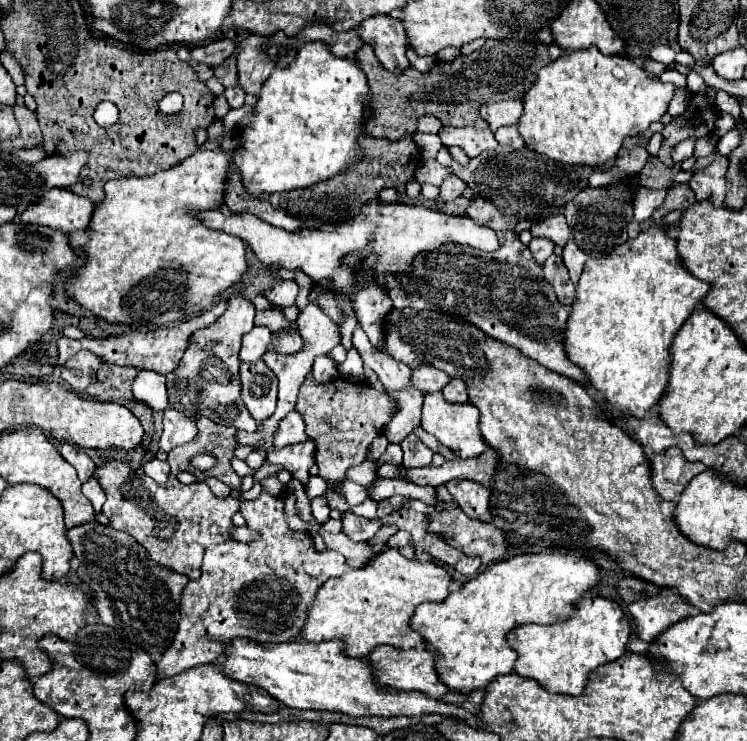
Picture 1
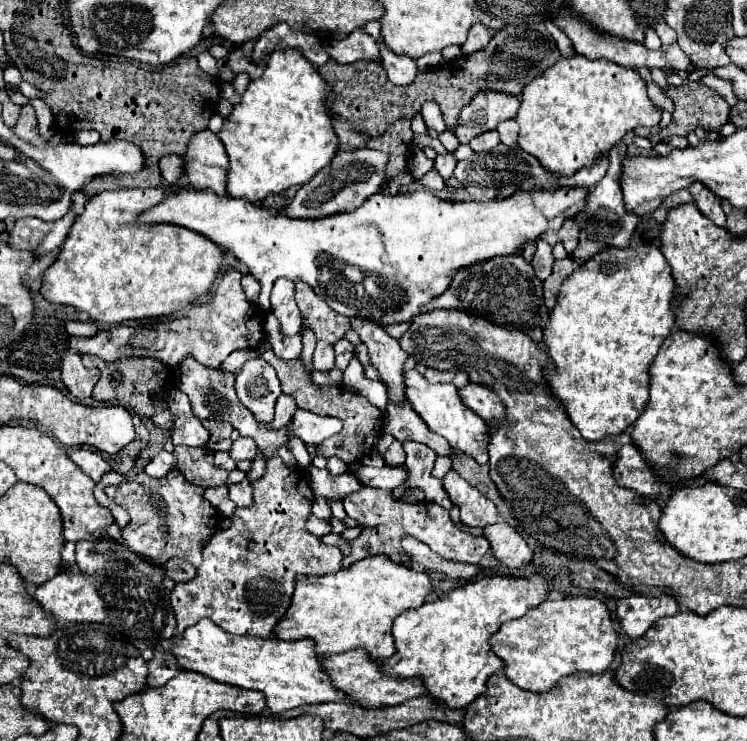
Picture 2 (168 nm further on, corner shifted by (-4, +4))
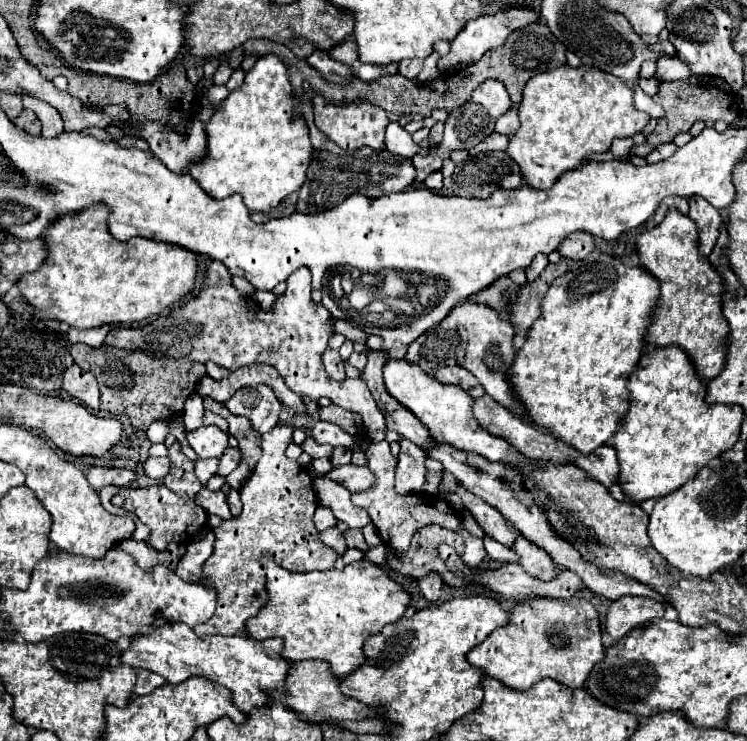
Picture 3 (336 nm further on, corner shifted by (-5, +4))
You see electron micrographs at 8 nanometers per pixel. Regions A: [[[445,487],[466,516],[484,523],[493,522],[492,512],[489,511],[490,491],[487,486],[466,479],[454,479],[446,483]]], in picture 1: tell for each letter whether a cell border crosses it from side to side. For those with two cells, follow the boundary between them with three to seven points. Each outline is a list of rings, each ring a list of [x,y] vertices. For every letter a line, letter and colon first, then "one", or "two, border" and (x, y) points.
A: one

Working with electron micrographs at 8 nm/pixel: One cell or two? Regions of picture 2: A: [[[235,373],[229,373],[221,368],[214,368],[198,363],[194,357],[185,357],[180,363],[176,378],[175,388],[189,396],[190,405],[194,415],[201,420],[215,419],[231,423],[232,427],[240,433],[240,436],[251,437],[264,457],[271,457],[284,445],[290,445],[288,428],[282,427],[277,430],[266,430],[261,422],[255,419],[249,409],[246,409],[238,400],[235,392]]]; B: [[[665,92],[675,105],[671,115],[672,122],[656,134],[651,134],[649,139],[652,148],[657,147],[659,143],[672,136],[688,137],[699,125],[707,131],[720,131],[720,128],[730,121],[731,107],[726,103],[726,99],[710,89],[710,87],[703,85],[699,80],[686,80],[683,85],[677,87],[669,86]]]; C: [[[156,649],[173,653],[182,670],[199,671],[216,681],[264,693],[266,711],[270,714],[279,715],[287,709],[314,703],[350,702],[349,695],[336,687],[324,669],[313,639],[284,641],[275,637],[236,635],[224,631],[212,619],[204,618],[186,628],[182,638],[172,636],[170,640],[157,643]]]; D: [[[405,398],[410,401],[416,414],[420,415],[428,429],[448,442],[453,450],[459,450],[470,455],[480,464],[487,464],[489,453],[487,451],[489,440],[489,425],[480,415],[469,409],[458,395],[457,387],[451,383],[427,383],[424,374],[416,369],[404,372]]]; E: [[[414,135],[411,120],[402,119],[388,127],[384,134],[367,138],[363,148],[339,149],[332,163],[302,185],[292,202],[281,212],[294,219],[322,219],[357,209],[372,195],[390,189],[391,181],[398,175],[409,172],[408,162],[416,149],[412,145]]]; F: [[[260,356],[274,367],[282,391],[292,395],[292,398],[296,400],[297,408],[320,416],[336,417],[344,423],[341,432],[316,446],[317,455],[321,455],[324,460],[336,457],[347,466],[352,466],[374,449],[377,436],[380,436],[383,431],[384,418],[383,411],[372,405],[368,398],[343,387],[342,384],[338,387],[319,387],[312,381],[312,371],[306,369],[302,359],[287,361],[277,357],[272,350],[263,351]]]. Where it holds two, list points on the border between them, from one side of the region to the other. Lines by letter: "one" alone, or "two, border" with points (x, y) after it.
A: one
B: one
C: one
D: one
E: two, border (364, 147), (381, 150), (388, 156), (384, 167), (381, 189)
F: one

